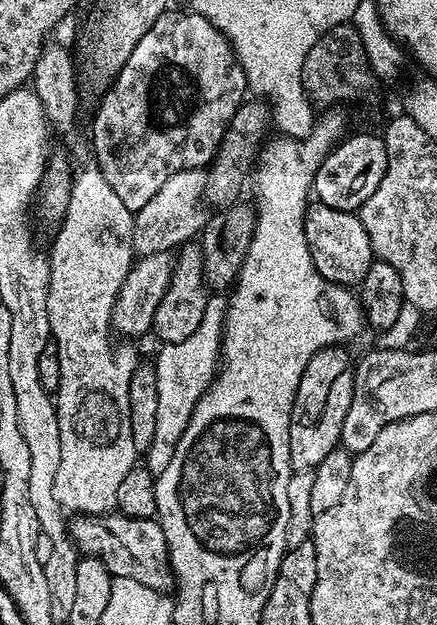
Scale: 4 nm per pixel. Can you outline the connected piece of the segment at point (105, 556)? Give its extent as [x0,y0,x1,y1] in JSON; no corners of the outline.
[68,511,175,594]

